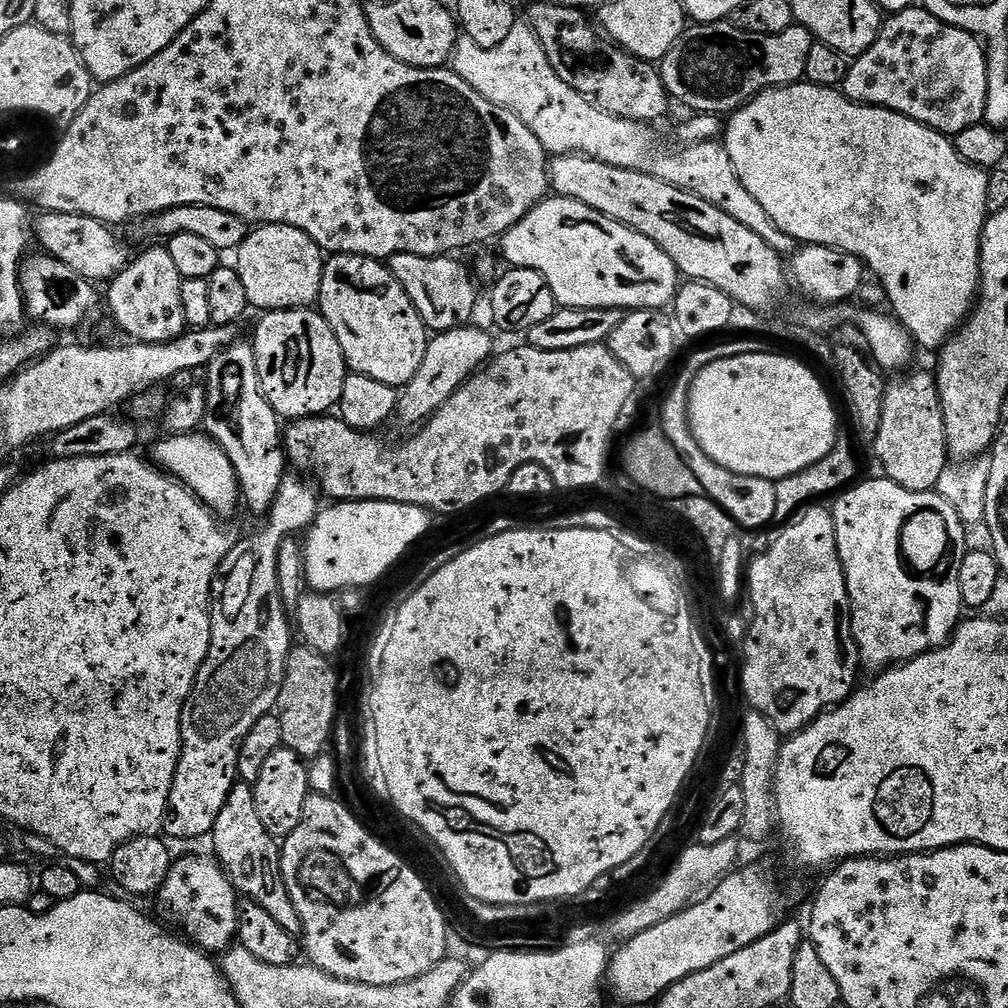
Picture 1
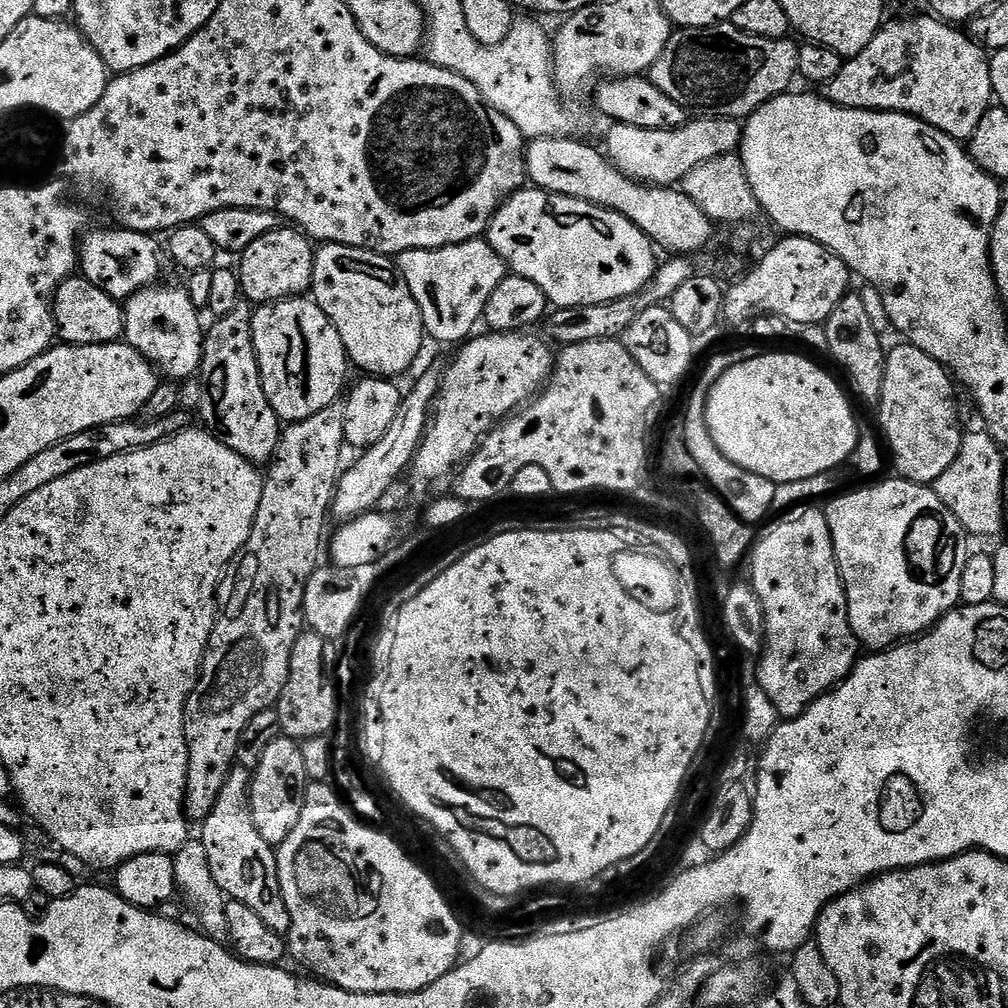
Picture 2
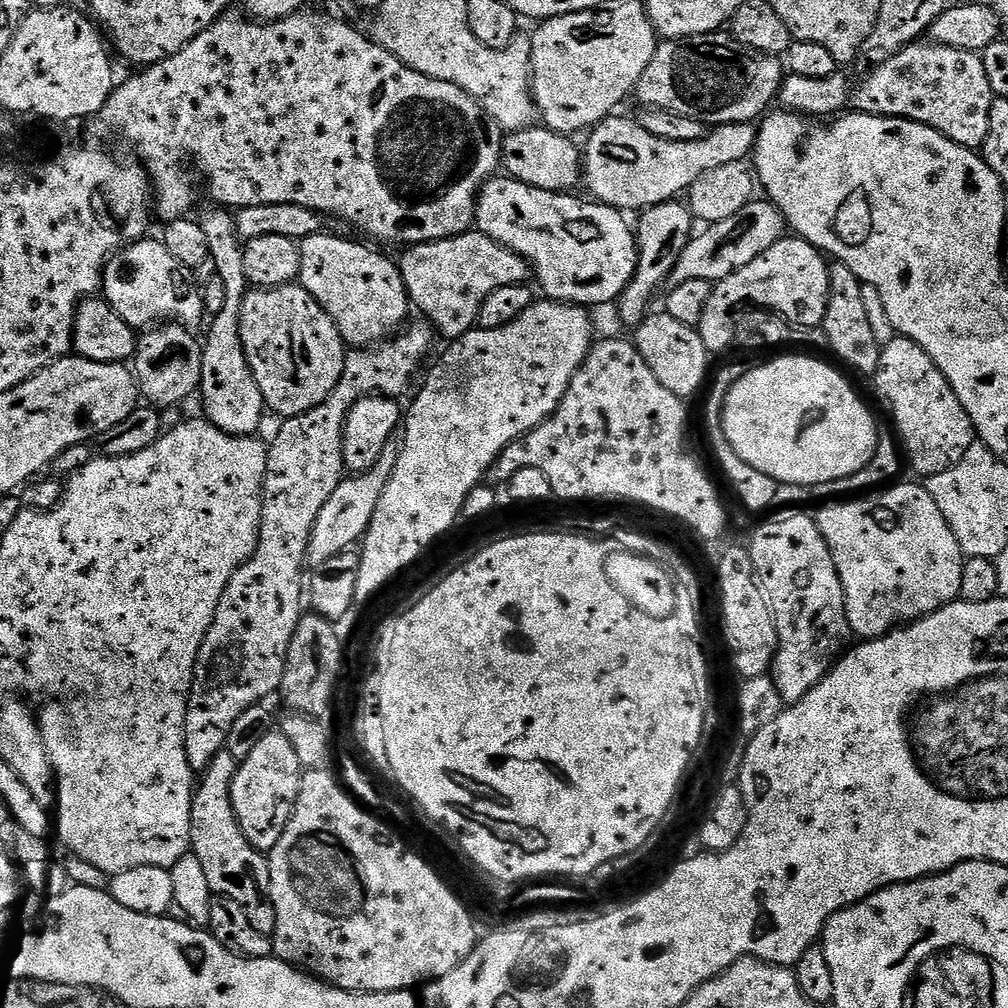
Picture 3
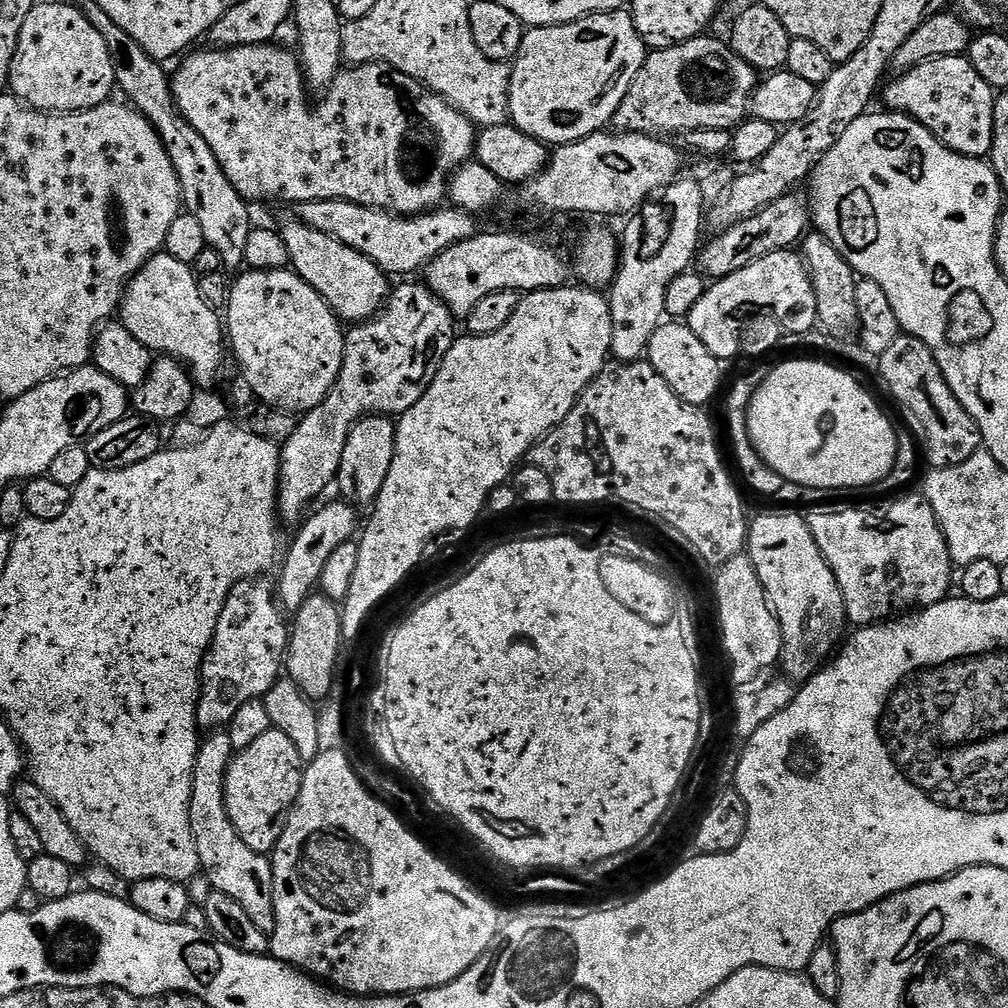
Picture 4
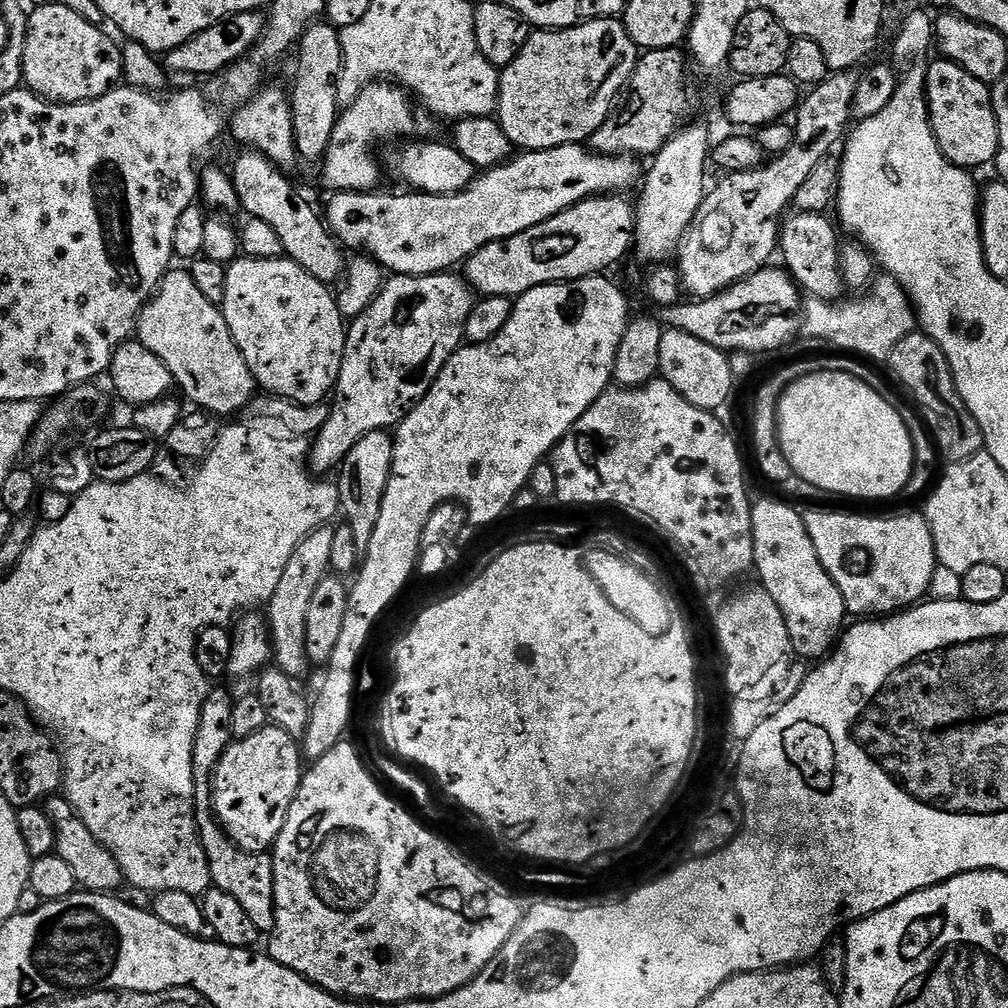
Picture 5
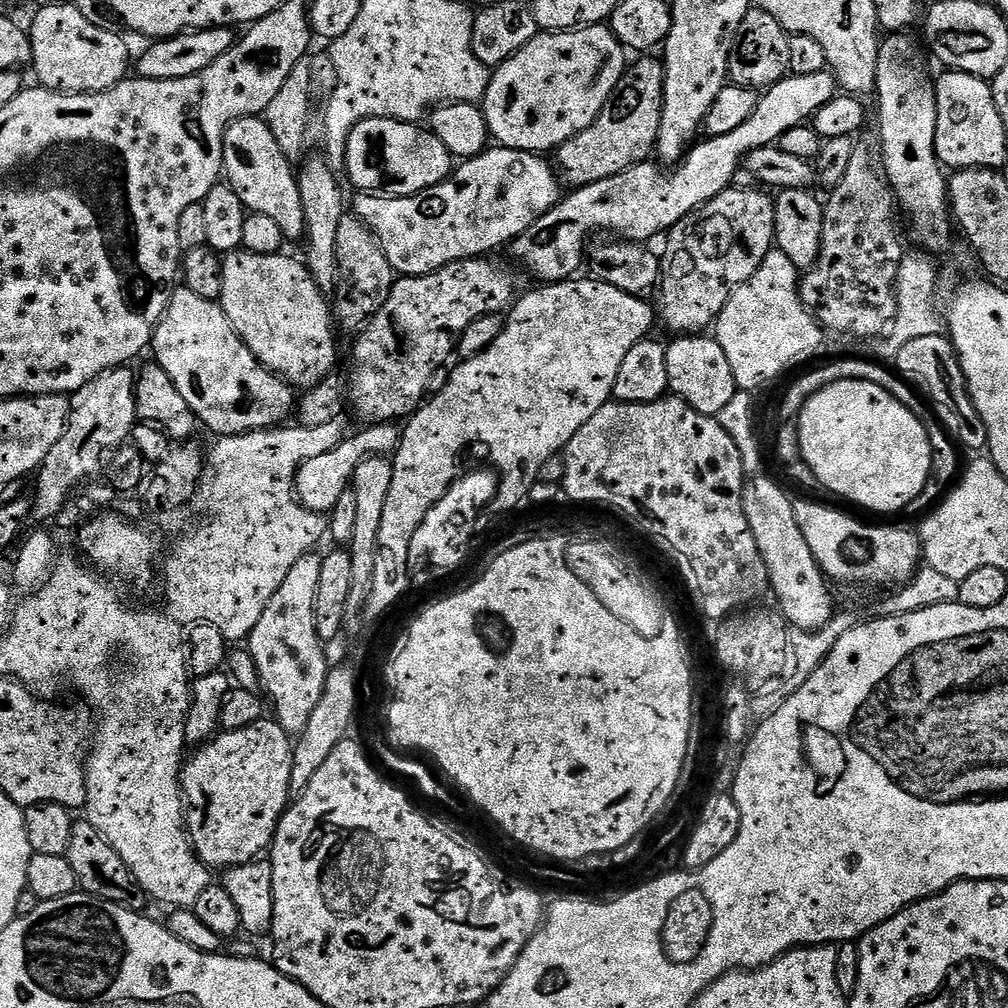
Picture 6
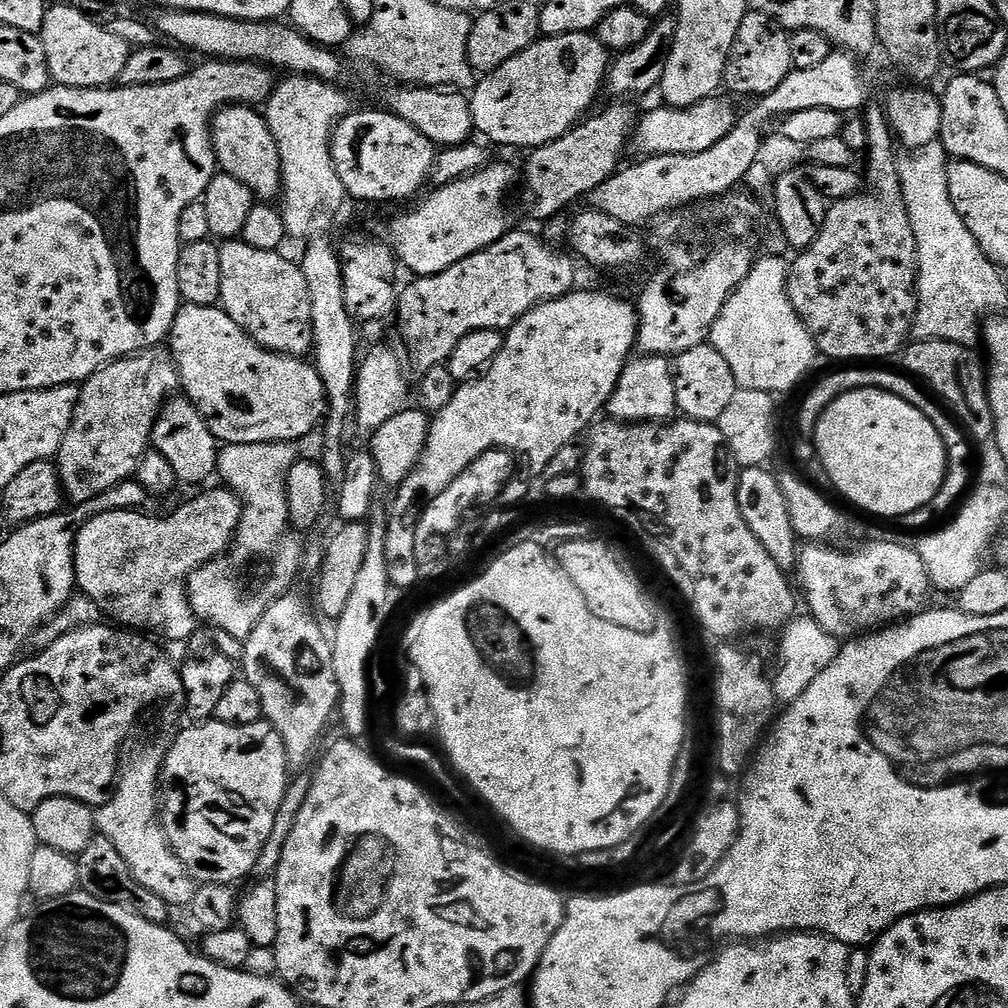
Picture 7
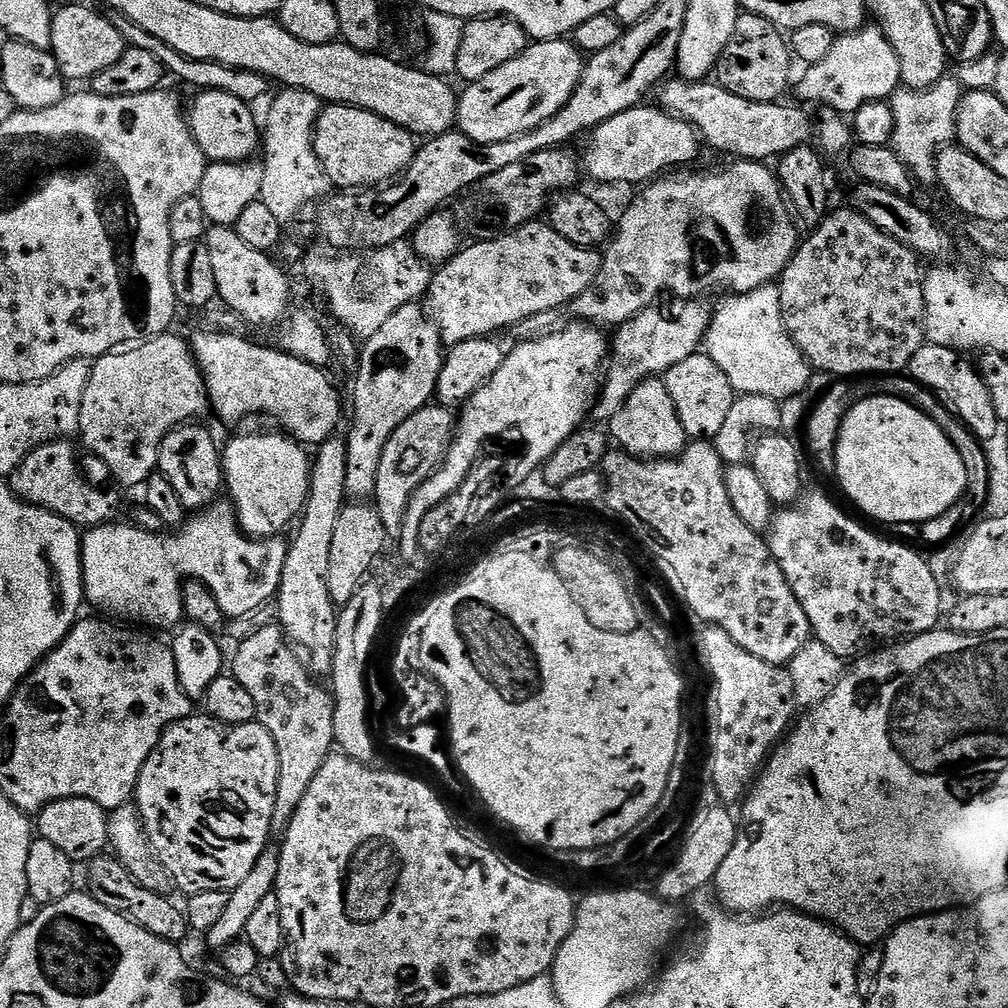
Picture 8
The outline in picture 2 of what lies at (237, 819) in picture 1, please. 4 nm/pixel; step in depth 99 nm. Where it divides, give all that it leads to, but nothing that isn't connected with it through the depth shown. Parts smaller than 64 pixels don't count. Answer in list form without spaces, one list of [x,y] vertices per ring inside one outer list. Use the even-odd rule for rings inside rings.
[[[233,767],[226,778],[226,786],[222,786],[222,794],[218,794],[210,814],[202,821],[201,828],[204,829],[198,833],[198,839],[206,848],[214,882],[227,899],[250,906],[250,910],[254,910],[254,914],[258,914],[258,918],[270,926],[270,930],[287,934],[290,930],[290,914],[278,882],[276,853],[273,845],[266,843],[262,834],[258,834],[258,826],[254,826],[251,786],[252,772],[247,768]]]

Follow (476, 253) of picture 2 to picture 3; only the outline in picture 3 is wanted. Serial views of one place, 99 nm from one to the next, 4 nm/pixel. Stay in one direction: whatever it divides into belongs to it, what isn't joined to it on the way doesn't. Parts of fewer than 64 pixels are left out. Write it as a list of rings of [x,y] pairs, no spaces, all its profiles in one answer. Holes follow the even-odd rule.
[[[469,230],[445,240],[432,240],[429,244],[413,244],[405,252],[408,253],[404,257],[399,257],[398,267],[408,299],[415,311],[417,308],[424,315],[421,317],[448,342],[477,327],[482,302],[486,302],[494,290],[525,283],[530,276],[528,264],[520,256],[479,230]]]

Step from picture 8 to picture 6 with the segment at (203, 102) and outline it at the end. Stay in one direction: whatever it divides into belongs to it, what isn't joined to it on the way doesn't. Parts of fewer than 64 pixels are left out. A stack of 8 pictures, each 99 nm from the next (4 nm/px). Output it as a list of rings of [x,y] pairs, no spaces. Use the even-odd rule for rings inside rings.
[[[247,116],[241,120],[235,120],[224,131],[223,175],[226,177],[227,184],[232,187],[234,194],[238,194],[238,198],[242,198],[248,212],[268,215],[282,229],[285,241],[299,240],[300,242],[305,239],[302,194],[299,193],[298,176],[294,170],[292,173],[292,166],[294,166],[293,161],[283,152],[282,147],[278,146],[264,118]]]

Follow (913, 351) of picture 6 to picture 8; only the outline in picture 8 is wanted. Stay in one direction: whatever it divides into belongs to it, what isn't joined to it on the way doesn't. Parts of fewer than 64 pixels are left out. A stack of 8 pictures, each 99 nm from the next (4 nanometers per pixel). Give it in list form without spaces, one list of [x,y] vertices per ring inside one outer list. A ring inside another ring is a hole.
[[[924,343],[917,350],[906,369],[907,375],[918,385],[931,390],[980,440],[993,437],[1001,431],[1002,421],[994,410],[984,380],[981,379],[977,365],[967,360],[963,351],[937,344]]]

